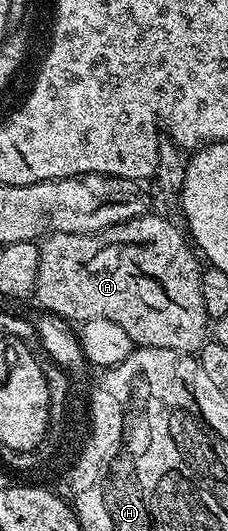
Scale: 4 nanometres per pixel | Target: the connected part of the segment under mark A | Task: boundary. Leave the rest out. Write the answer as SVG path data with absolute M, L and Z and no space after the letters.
M148 213L93 234L46 234L39 243L39 277L35 292L40 310L77 325L95 318L113 321L137 347L196 352L206 342L205 331L207 335L211 320L203 309L203 293L199 293L203 267L197 264L198 252L178 227L161 215Z

